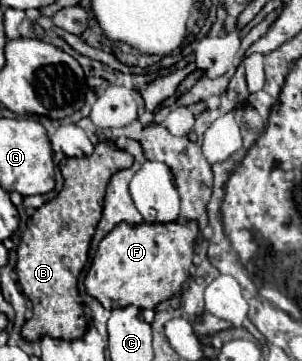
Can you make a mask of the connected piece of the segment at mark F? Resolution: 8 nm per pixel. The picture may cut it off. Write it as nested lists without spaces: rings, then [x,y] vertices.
[[[188,221],[186,225],[180,223],[140,223],[140,225],[128,225],[118,223],[98,245],[96,255],[92,259],[92,265],[86,273],[84,285],[86,293],[102,303],[104,309],[120,309],[134,305],[138,309],[156,309],[160,303],[172,299],[176,293],[182,291],[184,281],[190,277],[190,265],[194,257],[194,245],[196,245],[198,225],[194,221]]]

